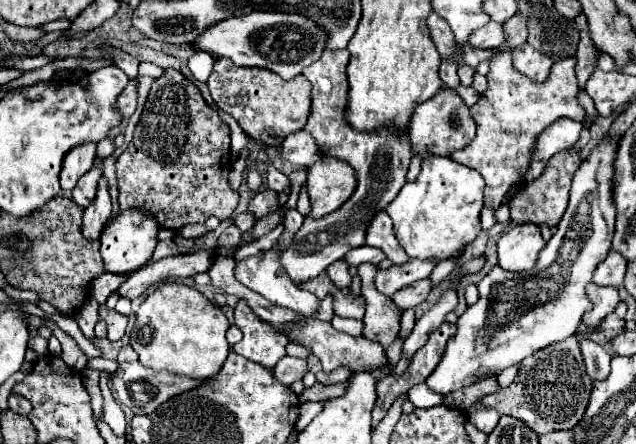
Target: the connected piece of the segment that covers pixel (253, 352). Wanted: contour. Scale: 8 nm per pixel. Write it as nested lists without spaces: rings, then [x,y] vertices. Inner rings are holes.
[[[246,301],[236,303],[234,319],[236,327],[244,333],[244,337],[232,347],[232,351],[264,365],[266,369],[274,369],[274,365],[286,355],[284,347],[288,343],[288,337],[274,331],[272,325],[256,317],[256,313],[246,305]]]

